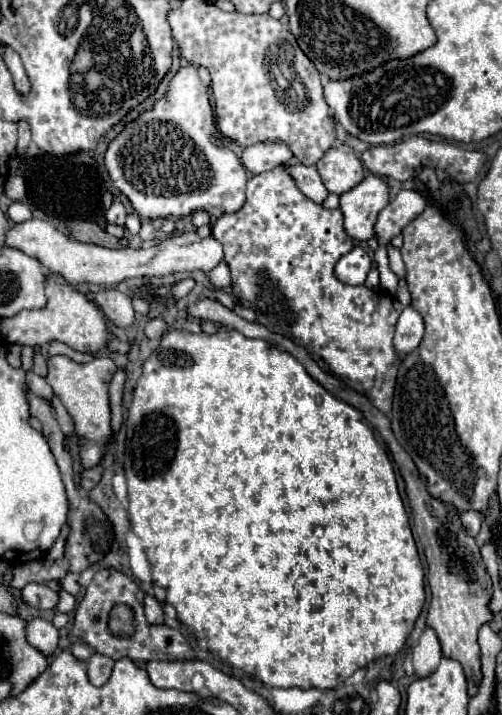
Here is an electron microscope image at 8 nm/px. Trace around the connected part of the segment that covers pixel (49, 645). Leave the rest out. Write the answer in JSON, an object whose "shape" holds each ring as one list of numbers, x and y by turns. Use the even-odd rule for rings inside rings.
{"shape":[[27,619,27,643,43,653,43,657,51,657,57,651,59,631,51,621,45,619]]}

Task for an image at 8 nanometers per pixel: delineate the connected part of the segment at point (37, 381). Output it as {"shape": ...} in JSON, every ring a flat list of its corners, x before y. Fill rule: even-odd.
{"shape":[[27,371,27,385,29,385,29,391,35,393,37,397,51,401,53,389,49,387,49,383,47,383,43,377,39,377,39,375,33,373,33,371]]}

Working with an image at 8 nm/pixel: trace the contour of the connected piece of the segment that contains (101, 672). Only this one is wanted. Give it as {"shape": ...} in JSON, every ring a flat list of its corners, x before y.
{"shape":[[93,653,91,659,87,661,87,675,89,675,89,681,95,685,95,687,101,687,107,683,111,671,113,671,113,665,115,661,105,657,105,655,99,655,99,653]]}

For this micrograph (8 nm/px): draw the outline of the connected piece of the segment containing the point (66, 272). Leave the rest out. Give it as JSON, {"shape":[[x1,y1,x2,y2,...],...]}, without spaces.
{"shape":[[29,219,21,225,13,225,5,233,5,245,35,257,45,269,61,275,69,285,95,283,103,287,115,287,117,283,133,277,163,277,175,271,211,271,223,261,223,243,215,237,199,237,197,233,179,233,149,249,107,249,101,245,81,243,65,233,57,231,49,221]]}

